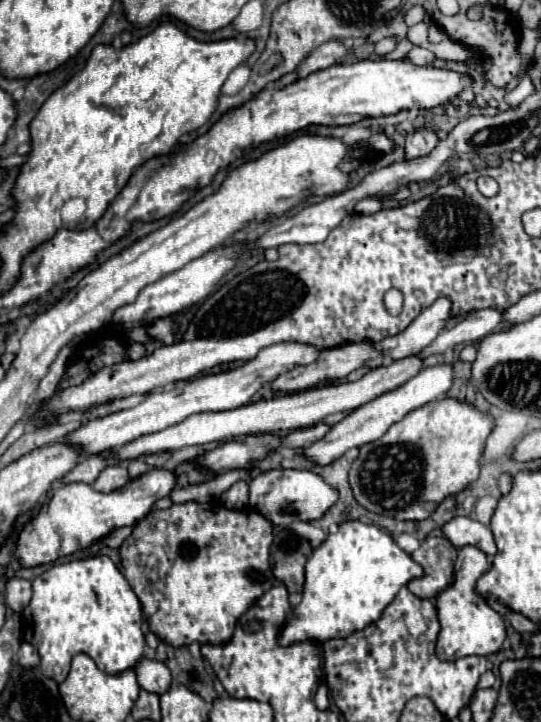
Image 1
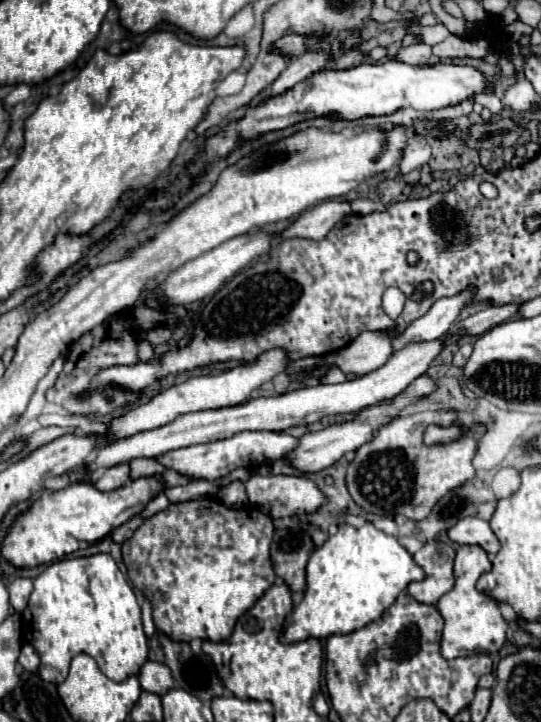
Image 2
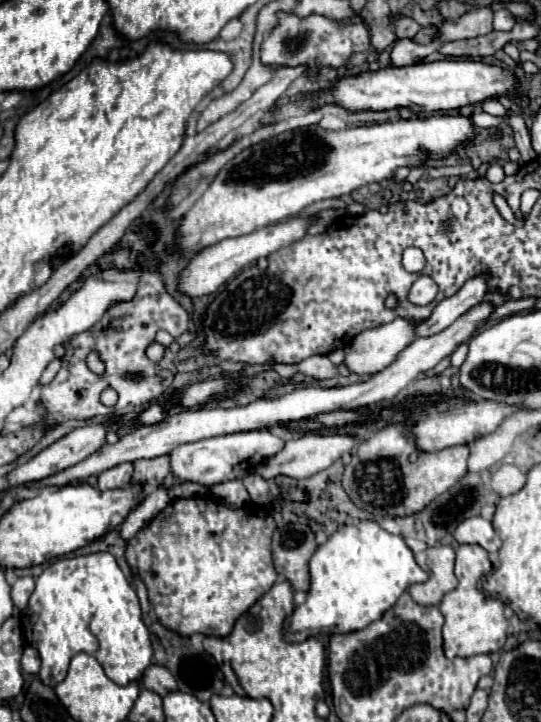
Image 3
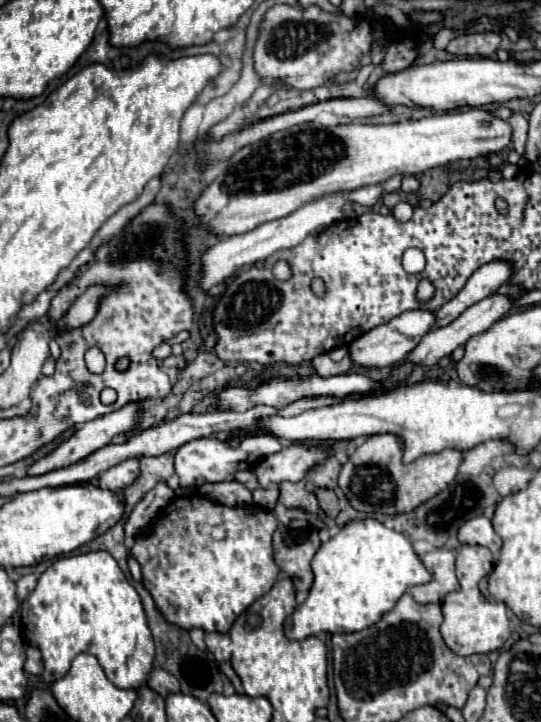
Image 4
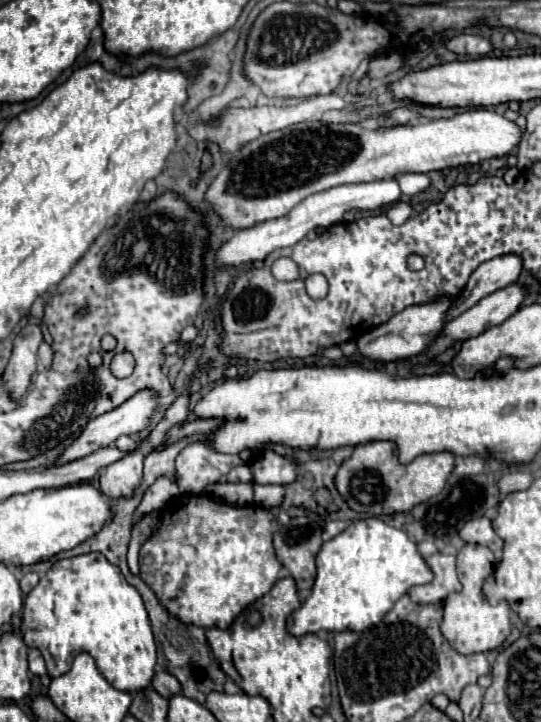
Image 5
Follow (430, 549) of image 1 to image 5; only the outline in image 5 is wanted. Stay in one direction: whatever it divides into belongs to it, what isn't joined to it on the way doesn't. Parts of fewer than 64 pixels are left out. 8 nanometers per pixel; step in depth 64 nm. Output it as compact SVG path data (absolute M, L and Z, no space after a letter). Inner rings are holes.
M432 554L426 558L426 564L434 572L434 580L424 586L410 588L410 598L416 604L430 604L430 602L442 602L448 594L460 592L460 582L456 576L456 558L452 554Z

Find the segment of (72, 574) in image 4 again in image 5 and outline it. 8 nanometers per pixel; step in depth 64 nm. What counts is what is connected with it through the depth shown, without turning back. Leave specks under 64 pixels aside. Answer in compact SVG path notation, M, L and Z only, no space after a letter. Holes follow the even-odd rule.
M100 552L54 562L54 566L40 578L40 584L24 598L20 634L28 648L38 648L42 652L50 678L58 678L68 672L78 652L88 652L96 664L100 664L100 672L104 672L116 688L124 688L124 692L138 692L146 688L154 676L156 644L142 598L138 590L126 582L120 568L108 562Z

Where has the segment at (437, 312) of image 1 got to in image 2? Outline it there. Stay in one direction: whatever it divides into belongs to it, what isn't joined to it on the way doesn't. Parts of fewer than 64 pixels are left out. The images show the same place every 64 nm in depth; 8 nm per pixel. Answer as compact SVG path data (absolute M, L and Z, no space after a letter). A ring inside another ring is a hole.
M468 288L458 296L452 298L440 298L432 304L432 308L420 316L418 320L414 320L400 336L396 336L392 340L392 348L394 352L398 352L400 348L404 348L404 344L412 344L412 342L428 342L428 340L436 340L436 336L444 336L446 330L456 322L456 318L460 316L462 308L470 302L474 290Z

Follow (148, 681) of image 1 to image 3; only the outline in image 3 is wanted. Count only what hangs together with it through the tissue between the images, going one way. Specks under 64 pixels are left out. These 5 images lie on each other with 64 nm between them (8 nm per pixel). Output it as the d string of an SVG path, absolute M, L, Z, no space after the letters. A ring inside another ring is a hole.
M160 664L148 666L148 668L144 670L140 682L142 682L142 686L144 686L146 690L152 690L152 692L156 692L156 694L160 694L160 696L166 696L168 692L176 690L176 680L174 680L174 676L170 674L170 670L168 670L166 666L160 666Z

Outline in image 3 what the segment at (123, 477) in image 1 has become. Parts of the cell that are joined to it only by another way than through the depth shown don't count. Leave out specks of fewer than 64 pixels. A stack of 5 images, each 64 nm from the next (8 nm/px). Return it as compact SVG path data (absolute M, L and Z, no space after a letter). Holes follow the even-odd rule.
M126 462L126 464L118 464L110 470L104 470L100 476L98 476L98 488L100 490L112 490L112 488L124 488L126 484L130 484L130 478L132 478L132 464Z

